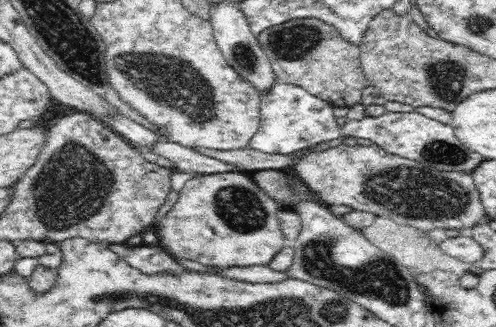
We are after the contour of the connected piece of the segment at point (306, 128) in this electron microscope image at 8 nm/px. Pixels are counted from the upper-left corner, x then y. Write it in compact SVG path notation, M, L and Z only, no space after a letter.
M278 82L261 96L260 125L249 142L249 147L269 154L291 154L312 146L344 137L337 124L334 107L313 96L301 86Z

